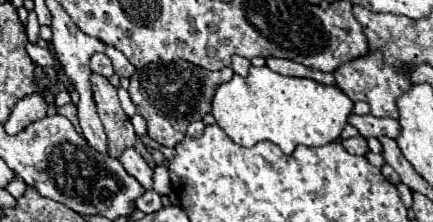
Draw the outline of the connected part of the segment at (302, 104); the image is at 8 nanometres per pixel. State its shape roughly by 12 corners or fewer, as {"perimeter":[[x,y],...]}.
{"perimeter":[[251,66],[213,96],[241,146],[335,142],[353,102],[335,86]]}

